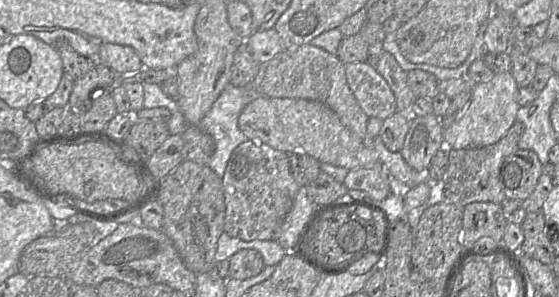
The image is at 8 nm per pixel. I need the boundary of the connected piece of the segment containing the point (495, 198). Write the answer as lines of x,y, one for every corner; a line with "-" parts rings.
515,121
507,133
495,144
464,149
448,149
449,166
443,179
437,184
439,193
445,201
460,204
462,207
473,202
492,202
503,204
507,199
503,192
499,171
508,155
518,148
518,142
524,132
524,125

